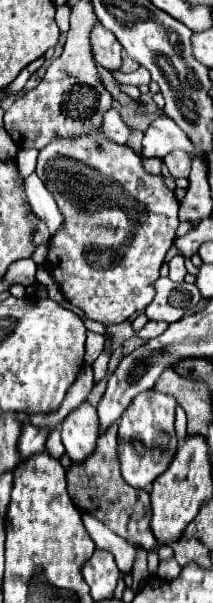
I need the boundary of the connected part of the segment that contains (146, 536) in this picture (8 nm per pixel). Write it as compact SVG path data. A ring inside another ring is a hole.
M113 424L101 438L97 440L97 450L83 464L73 464L67 472L69 494L73 502L81 508L81 512L91 512L97 520L101 520L107 528L111 528L117 536L125 538L131 544L139 544L143 550L153 552L157 542L149 530L151 522L151 502L145 490L131 488L119 470L117 460L117 424Z

